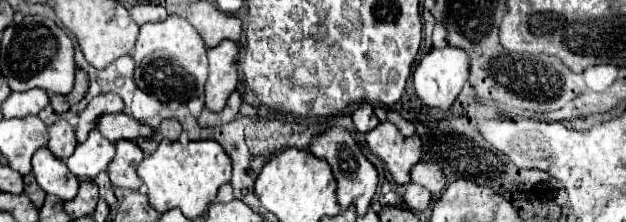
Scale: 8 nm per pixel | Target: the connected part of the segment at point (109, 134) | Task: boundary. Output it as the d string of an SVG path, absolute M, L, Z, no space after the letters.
M118 112L118 114L106 114L98 120L98 130L110 140L110 142L118 142L118 140L136 140L136 138L150 138L152 128L148 124L138 122L136 118Z

